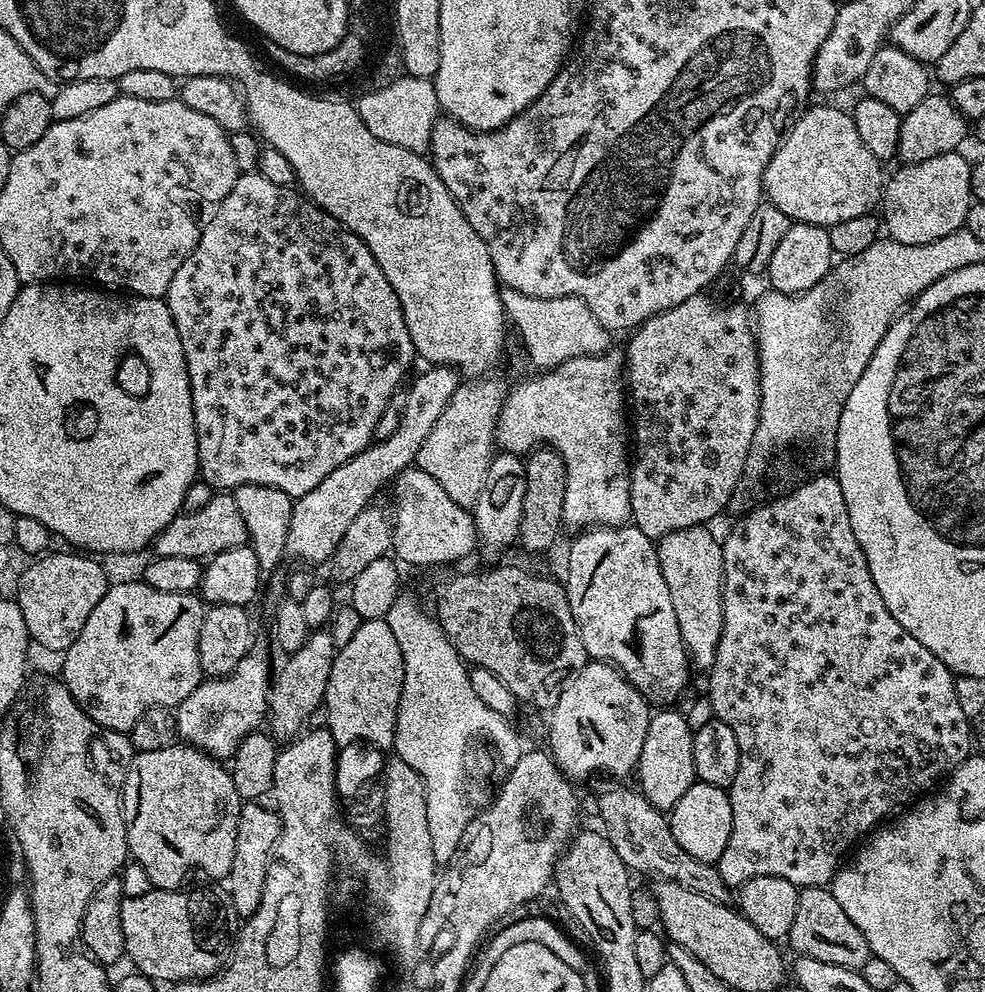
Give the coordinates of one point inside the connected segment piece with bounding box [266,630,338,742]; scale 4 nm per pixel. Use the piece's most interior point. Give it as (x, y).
(297, 692)

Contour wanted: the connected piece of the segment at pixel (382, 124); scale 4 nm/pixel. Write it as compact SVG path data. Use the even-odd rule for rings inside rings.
M405 74L383 90L365 92L355 101L356 112L366 122L366 130L390 146L402 146L411 152L427 153L432 146L432 131L442 109L432 80Z

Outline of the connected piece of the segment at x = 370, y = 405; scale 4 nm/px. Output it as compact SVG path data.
M257 171L245 172L237 175L230 194L226 194L226 198L222 198L215 208L216 213L209 218L208 225L205 223L201 227L194 250L186 262L178 266L178 274L174 274L166 297L174 326L178 326L178 338L182 338L182 354L186 354L190 374L200 459L198 476L213 490L235 490L243 484L257 484L282 490L282 494L293 498L310 494L310 490L314 490L314 486L318 486L330 470L338 470L342 462L354 458L354 454L373 443L374 426L378 426L382 410L393 403L395 396L392 395L399 390L400 383L402 388L409 379L408 371L417 354L414 342L410 342L402 302L398 302L394 286L386 282L386 274L382 274L382 266L378 266L366 242L337 222L329 212L323 212L295 187L274 186L270 178L262 178Z

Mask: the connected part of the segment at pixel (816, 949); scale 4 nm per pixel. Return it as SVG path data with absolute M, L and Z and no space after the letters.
M827 887L800 889L794 926L790 926L786 940L787 943L792 943L793 953L818 958L818 962L830 962L834 966L858 970L870 955L862 930L858 930L858 926L850 922L846 910L838 906L838 898L834 898Z

